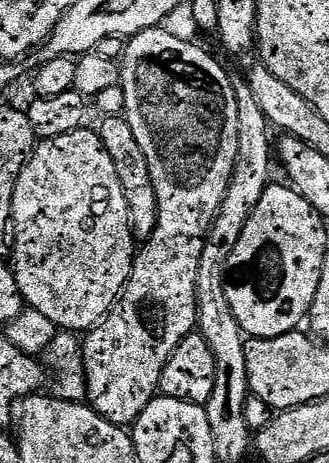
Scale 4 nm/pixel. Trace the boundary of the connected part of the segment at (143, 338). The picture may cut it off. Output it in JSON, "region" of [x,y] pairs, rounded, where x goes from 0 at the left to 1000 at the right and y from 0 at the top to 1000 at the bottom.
{"region":[[[477,63],[432,67],[380,93],[383,127],[365,134],[365,194],[386,203],[383,240],[377,253],[383,266],[401,276],[401,294],[413,311],[426,311],[426,328],[450,346],[450,363],[462,380],[462,397],[480,434],[480,482],[462,501],[462,510],[441,516],[444,531],[416,542],[407,559],[407,577],[395,590],[395,605],[383,624],[371,629],[371,641],[356,661],[325,678],[316,700],[304,700],[292,715],[292,875],[298,888],[340,916],[374,924],[404,922],[407,909],[438,890],[438,881],[483,849],[480,832],[486,812],[523,769],[523,760],[571,724],[593,719],[602,704],[602,639],[599,639],[599,583],[608,579],[611,546],[620,544],[626,512],[638,490],[669,458],[681,438],[684,419],[693,415],[699,391],[708,380],[708,363],[717,354],[723,324],[720,289],[720,220],[717,199],[708,197],[702,153],[684,151],[620,102],[602,99],[599,89],[578,89],[550,71],[523,78],[520,71]]]}

